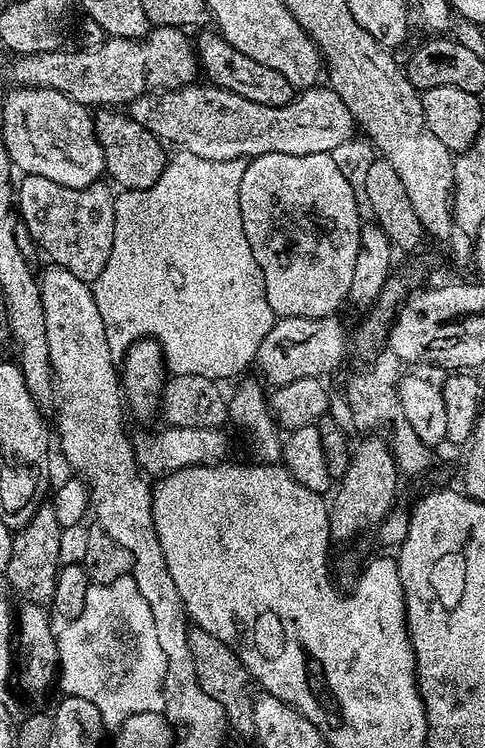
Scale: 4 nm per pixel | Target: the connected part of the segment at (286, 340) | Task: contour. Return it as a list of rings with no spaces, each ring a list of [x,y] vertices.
[[[333,314],[322,318],[290,318],[277,319],[272,325],[270,334],[262,338],[262,346],[258,346],[254,364],[272,386],[298,382],[298,378],[324,378],[344,360],[348,352],[348,332],[340,321],[339,315]]]

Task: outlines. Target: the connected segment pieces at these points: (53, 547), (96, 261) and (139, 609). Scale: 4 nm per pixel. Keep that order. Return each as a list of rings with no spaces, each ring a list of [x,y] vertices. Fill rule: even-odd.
[[[42,506],[36,511],[34,518],[30,518],[28,525],[13,535],[10,562],[3,575],[8,579],[9,586],[21,596],[19,598],[21,601],[41,606],[51,605],[56,573],[61,567],[61,527],[55,507]]]
[[[25,175],[23,179],[14,196],[18,201],[19,219],[29,230],[36,247],[51,263],[70,270],[74,278],[96,281],[102,270],[106,270],[114,246],[116,198],[113,189],[108,189],[104,182],[91,184],[88,188],[67,188],[41,176]]]
[[[129,574],[122,578],[114,578],[114,582],[109,584],[89,583],[86,590],[86,606],[82,606],[82,614],[78,618],[67,621],[63,625],[64,629],[59,629],[56,645],[60,655],[60,670],[58,673],[58,688],[64,696],[74,698],[86,698],[86,702],[91,702],[98,709],[100,722],[105,726],[118,726],[134,714],[146,714],[147,712],[160,712],[164,707],[164,655],[162,646],[158,646],[158,633],[154,631],[154,617],[150,614],[150,606],[146,606],[146,598],[138,594],[138,586],[134,578]]]

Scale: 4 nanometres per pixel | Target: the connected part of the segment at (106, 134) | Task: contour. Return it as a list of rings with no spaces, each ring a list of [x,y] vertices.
[[[101,109],[95,113],[95,134],[103,150],[104,169],[107,177],[118,184],[123,191],[146,189],[154,186],[162,170],[170,162],[170,156],[164,153],[165,141],[158,139],[150,130],[146,130],[129,114],[116,114],[114,110]]]

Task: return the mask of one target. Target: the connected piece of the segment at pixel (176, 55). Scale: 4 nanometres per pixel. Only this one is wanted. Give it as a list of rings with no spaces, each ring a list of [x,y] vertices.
[[[157,28],[143,40],[105,39],[97,48],[81,52],[33,52],[20,54],[8,68],[13,85],[22,88],[49,88],[66,94],[85,106],[128,106],[139,96],[185,88],[198,76],[198,57],[189,33],[183,28]]]

